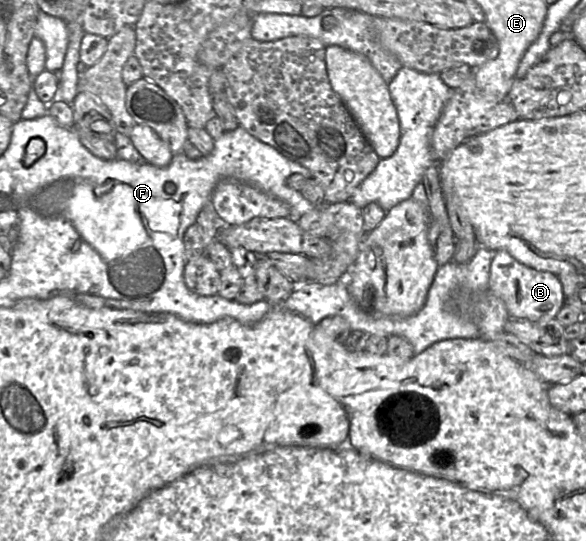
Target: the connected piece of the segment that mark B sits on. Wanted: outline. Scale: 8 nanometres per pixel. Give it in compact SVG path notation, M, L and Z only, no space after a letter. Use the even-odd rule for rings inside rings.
M505 250L494 251L489 291L504 302L510 317L515 319L550 320L556 318L565 303L563 287L557 275L526 266Z

